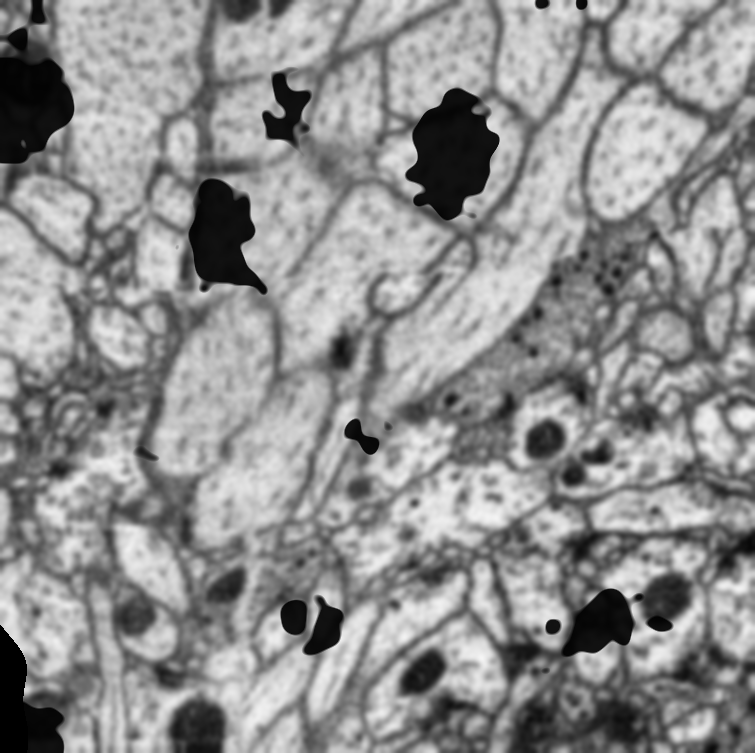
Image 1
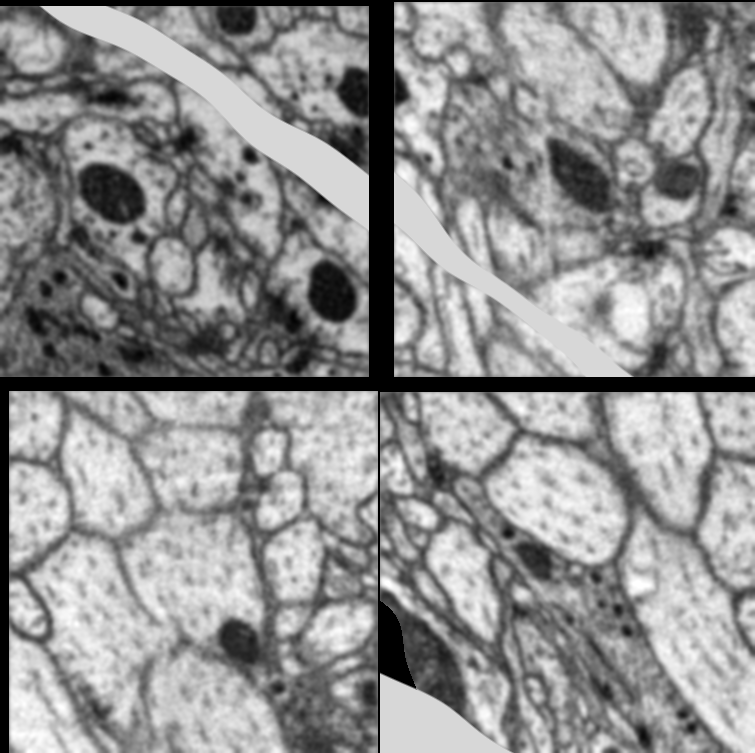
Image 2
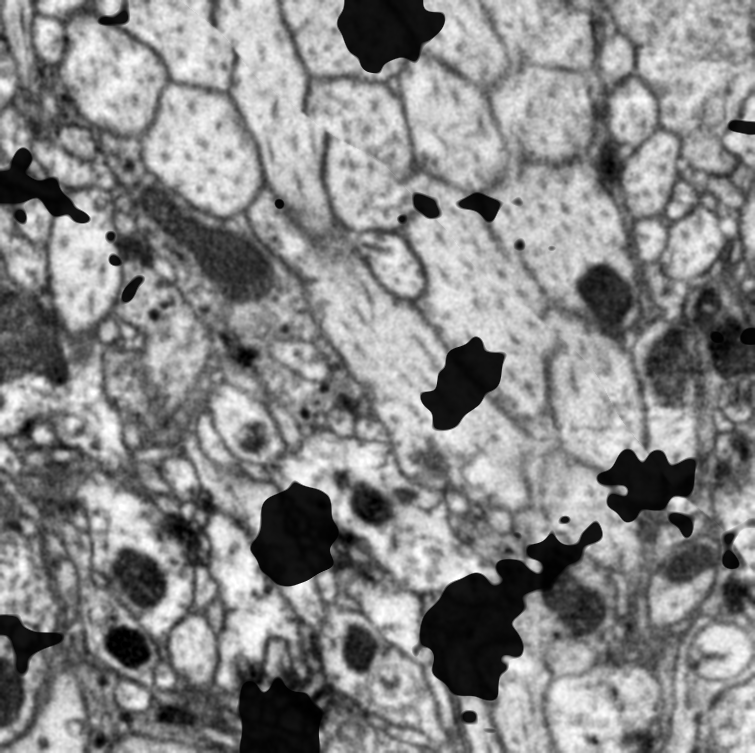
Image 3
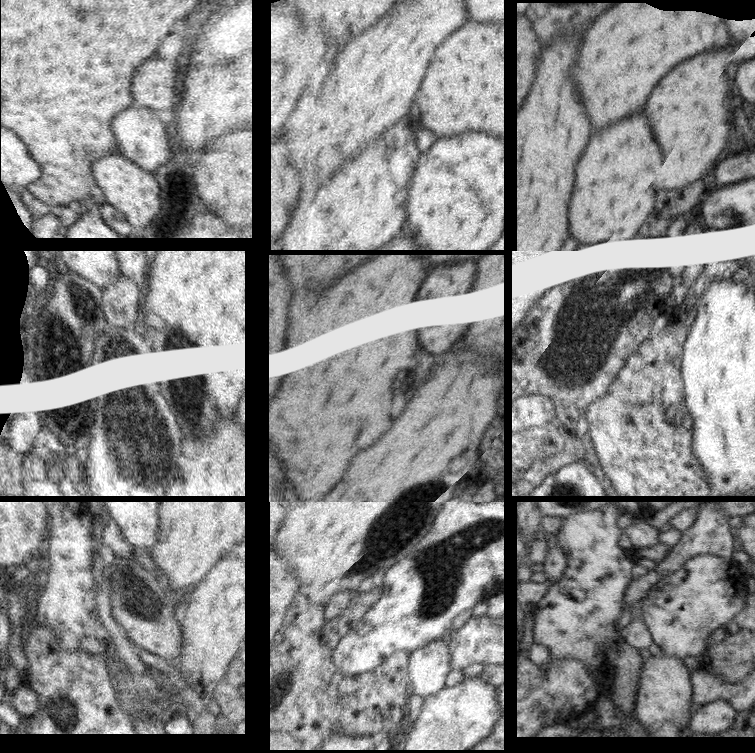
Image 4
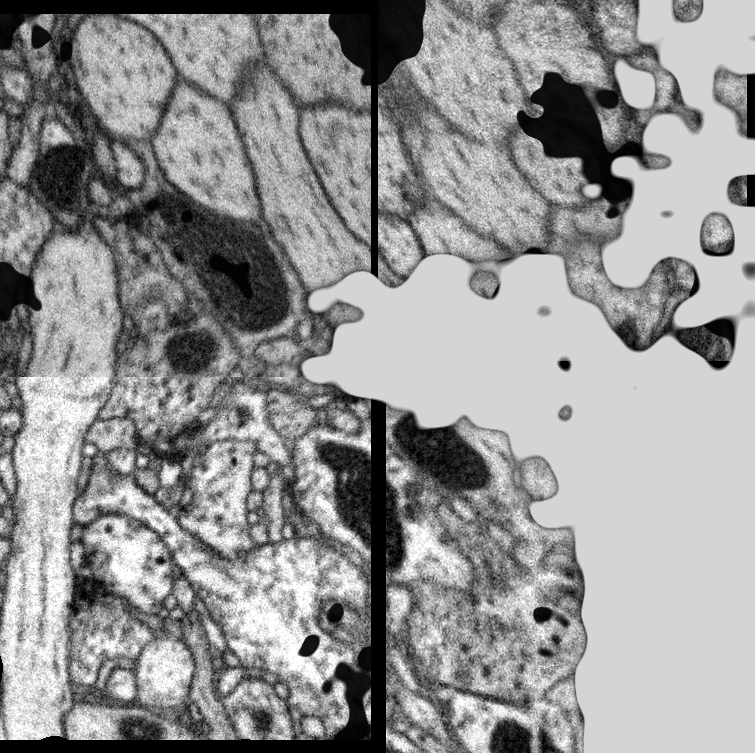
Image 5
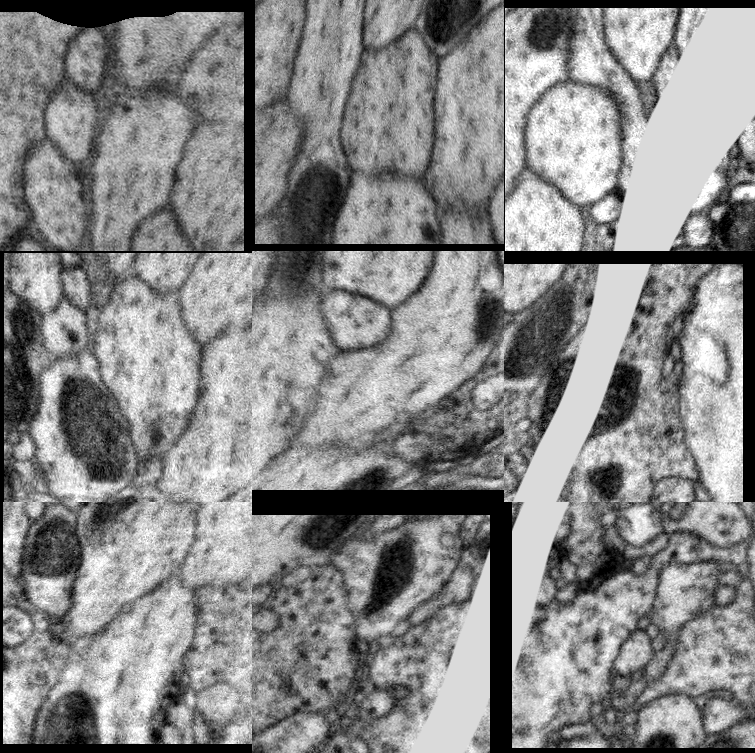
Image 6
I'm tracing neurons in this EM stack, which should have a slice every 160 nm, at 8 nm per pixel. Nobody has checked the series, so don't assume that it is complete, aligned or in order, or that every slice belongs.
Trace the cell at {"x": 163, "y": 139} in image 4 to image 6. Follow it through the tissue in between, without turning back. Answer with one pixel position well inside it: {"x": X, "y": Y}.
{"x": 69, "y": 122}

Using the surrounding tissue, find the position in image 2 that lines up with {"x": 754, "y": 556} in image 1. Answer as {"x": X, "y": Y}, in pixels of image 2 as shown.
{"x": 20, "y": 148}

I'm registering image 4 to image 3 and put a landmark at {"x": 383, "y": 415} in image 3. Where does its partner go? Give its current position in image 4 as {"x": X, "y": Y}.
{"x": 467, "y": 454}

